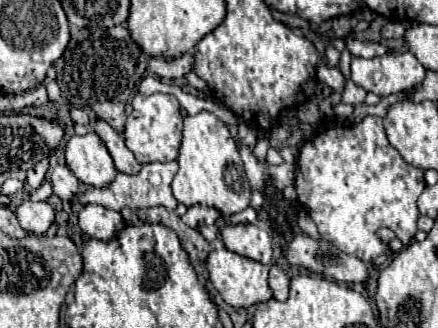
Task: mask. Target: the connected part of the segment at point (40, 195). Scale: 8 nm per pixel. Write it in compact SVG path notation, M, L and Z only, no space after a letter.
M50 157L50 167L46 173L46 180L43 182L43 184L38 188L36 191L34 191L30 195L31 201L46 201L53 193L51 181L50 181L50 175L53 170L53 165L58 165L57 157Z

